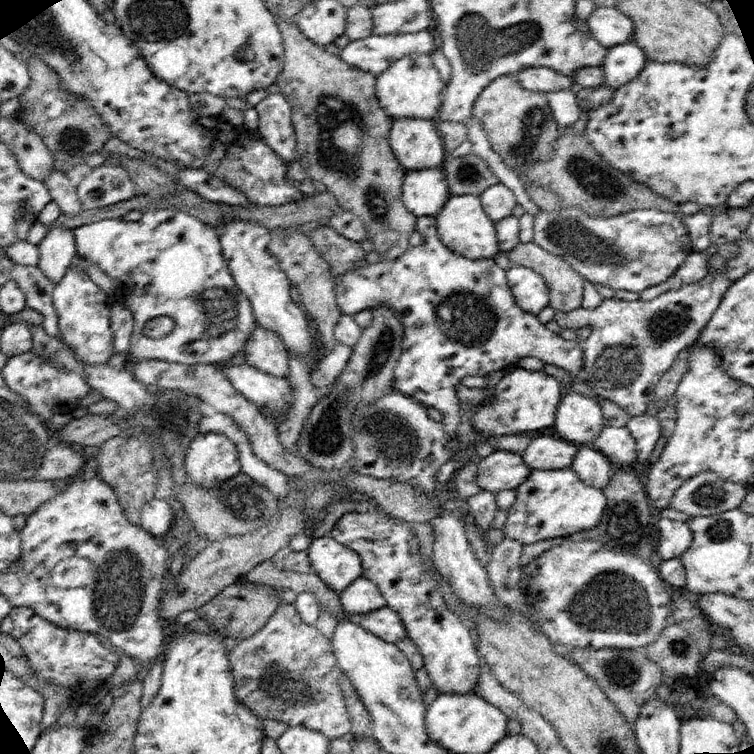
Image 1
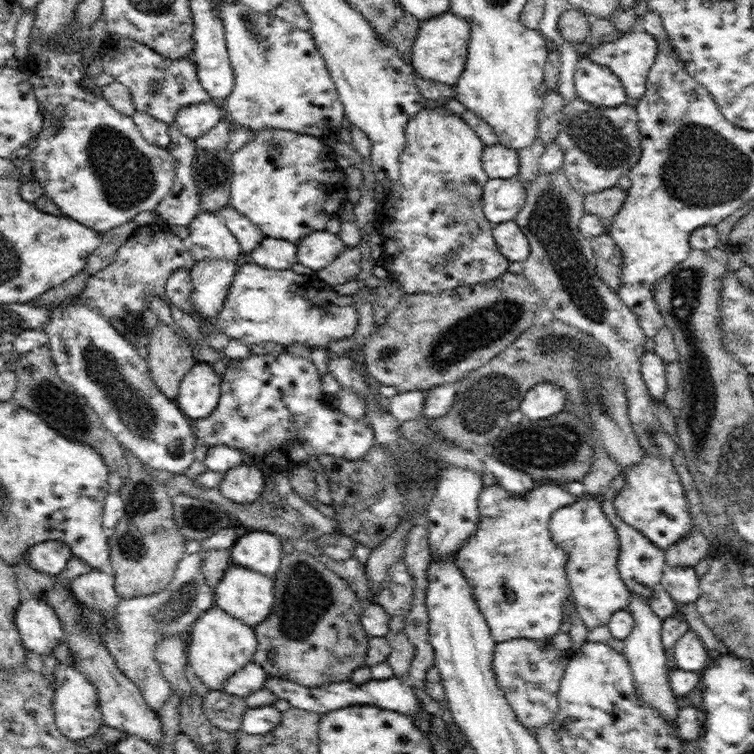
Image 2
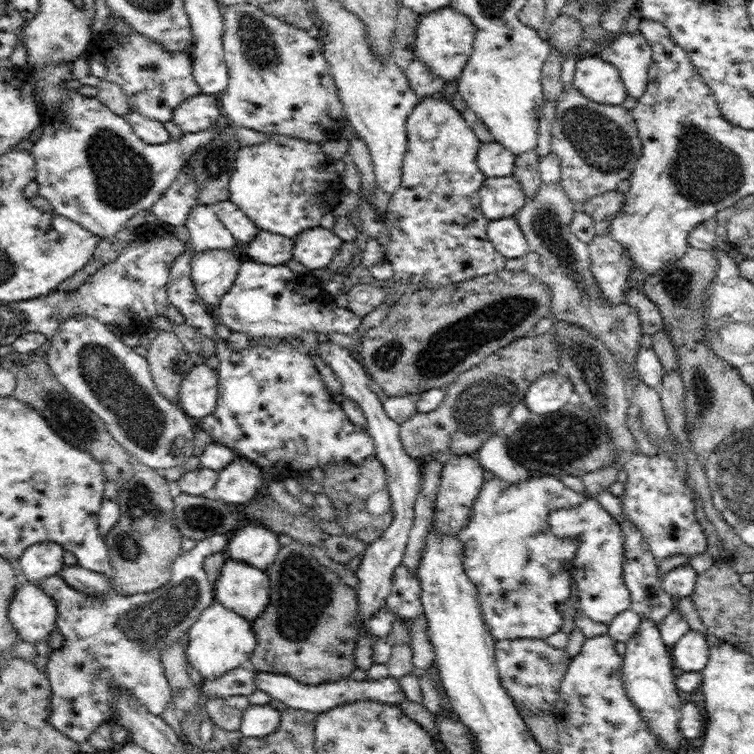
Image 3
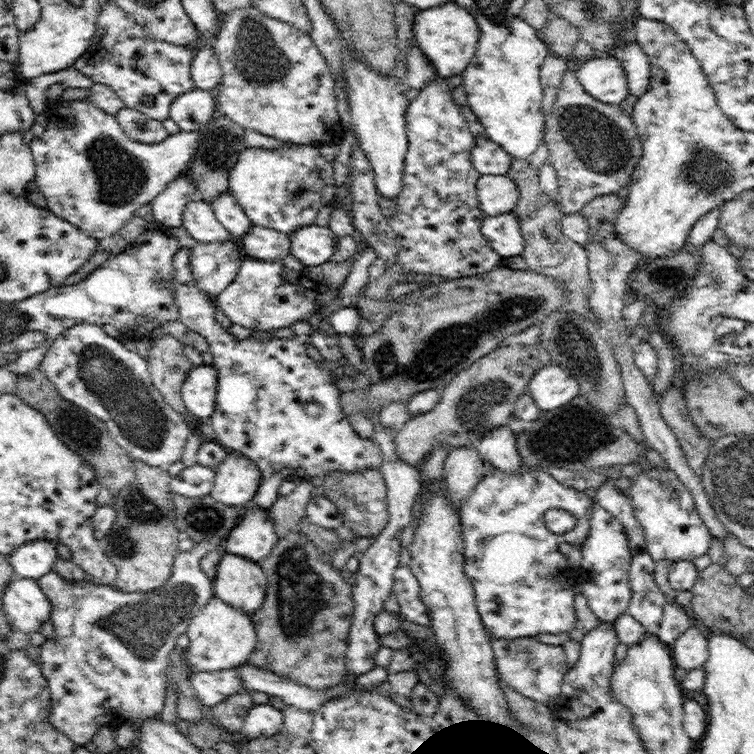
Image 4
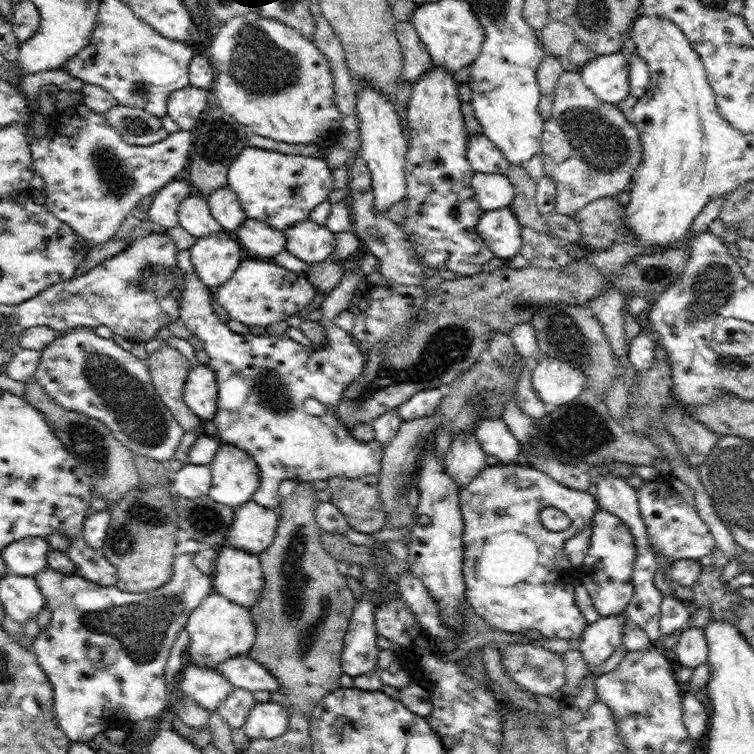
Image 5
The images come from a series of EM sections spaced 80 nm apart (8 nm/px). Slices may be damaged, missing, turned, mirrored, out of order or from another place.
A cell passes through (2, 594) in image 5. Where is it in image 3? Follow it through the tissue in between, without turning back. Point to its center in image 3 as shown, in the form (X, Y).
(33, 613)

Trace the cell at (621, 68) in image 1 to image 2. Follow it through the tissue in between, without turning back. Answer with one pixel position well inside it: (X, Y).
(52, 558)

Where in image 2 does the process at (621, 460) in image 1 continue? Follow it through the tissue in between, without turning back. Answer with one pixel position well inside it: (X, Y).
(209, 239)

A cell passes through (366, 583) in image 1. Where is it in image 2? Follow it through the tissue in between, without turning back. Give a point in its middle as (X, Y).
(503, 199)

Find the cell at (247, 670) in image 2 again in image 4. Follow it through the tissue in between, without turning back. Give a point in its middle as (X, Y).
(212, 688)

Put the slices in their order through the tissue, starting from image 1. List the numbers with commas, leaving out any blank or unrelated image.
1, 5, 4, 3, 2

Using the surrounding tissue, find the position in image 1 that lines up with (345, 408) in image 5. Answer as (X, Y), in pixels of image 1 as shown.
(392, 335)

